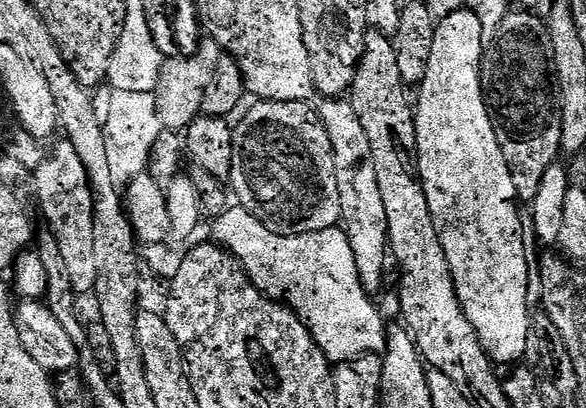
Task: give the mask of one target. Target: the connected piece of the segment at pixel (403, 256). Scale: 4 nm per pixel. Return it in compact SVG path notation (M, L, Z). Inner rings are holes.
M388 37L373 38L366 41L360 62L354 72L351 85L351 105L357 113L357 120L363 126L369 141L369 158L373 162L372 181L377 182L379 192L383 198L383 208L387 214L387 228L389 229L388 249L391 258L397 261L397 270L401 273L401 314L405 317L404 329L411 335L422 359L432 368L446 373L454 384L465 388L471 381L468 370L475 362L475 357L481 354L481 342L471 328L467 316L457 299L453 287L453 277L445 259L443 248L437 239L433 221L428 210L425 209L425 195L421 192L418 179L414 171L405 163L405 154L397 143L397 133L412 123L414 111L405 103L406 87L399 76L399 64L393 51L392 41Z

